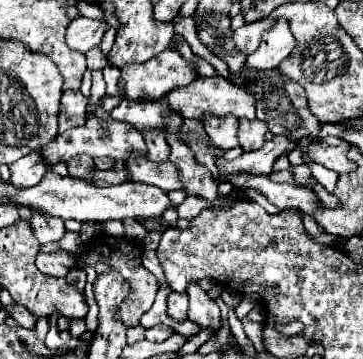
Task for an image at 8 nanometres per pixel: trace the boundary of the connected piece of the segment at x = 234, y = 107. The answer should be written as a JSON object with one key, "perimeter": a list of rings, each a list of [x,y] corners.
{"perimeter":[[[217,75],[215,77],[199,77],[191,85],[175,87],[165,95],[165,99],[167,99],[169,107],[175,107],[175,111],[179,111],[179,115],[185,119],[201,119],[203,113],[213,113],[219,117],[225,117],[227,113],[231,113],[235,117],[255,119],[255,97],[251,93],[247,93],[243,87],[235,87]]]}

